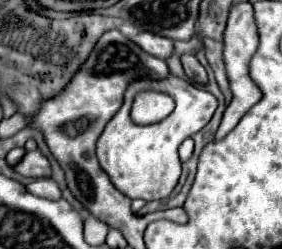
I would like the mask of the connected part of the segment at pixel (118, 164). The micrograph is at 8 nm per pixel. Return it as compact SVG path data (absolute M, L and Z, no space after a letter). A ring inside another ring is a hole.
M167 75L167 79L137 79L133 81L125 91L125 101L121 109L115 113L115 117L105 125L101 137L97 139L97 159L101 169L109 175L111 183L129 199L143 199L145 201L163 200L175 189L179 175L181 175L181 161L177 157L177 145L197 133L197 129L203 129L209 123L209 117L213 115L217 105L217 99L193 83L179 79L175 75ZM139 91L163 91L175 99L173 113L151 125L135 125L129 117L129 109L133 103L133 97Z

